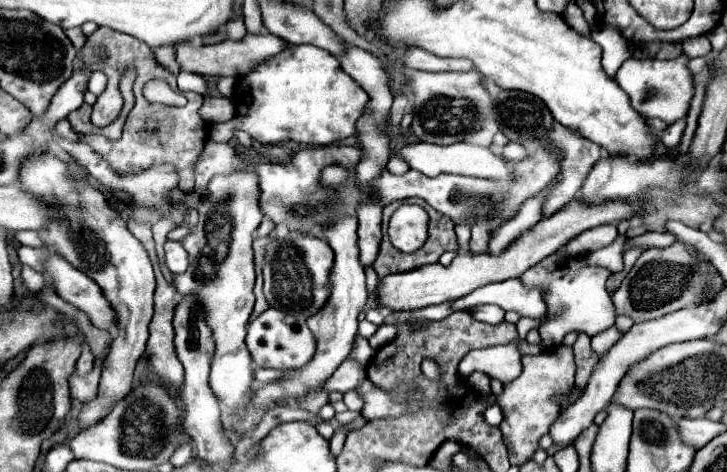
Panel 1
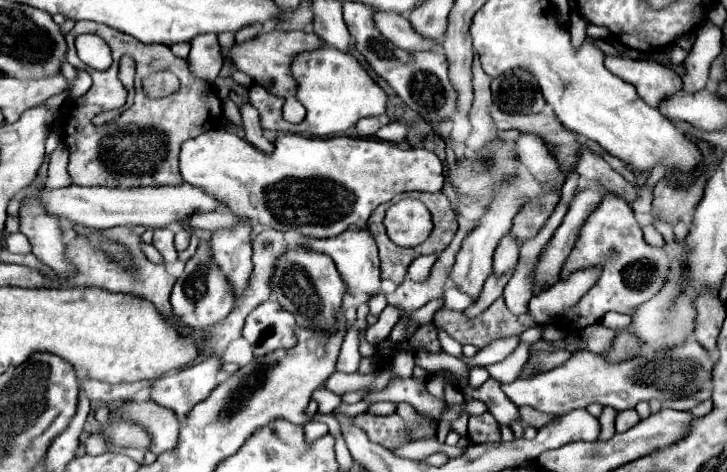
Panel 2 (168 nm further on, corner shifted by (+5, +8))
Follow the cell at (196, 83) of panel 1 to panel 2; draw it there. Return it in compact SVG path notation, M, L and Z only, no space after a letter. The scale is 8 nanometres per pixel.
M200 34L196 38L190 40L192 48L190 48L190 54L188 54L188 66L190 66L190 72L208 82L208 84L214 84L220 68L222 68L222 54L220 54L220 44L216 40L216 34Z

